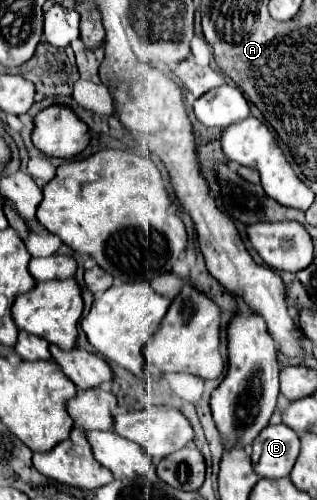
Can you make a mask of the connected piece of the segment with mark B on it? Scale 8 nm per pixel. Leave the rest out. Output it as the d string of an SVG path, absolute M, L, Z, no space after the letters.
M269 424L261 430L253 444L253 468L261 478L289 476L301 442L295 430L285 424Z

